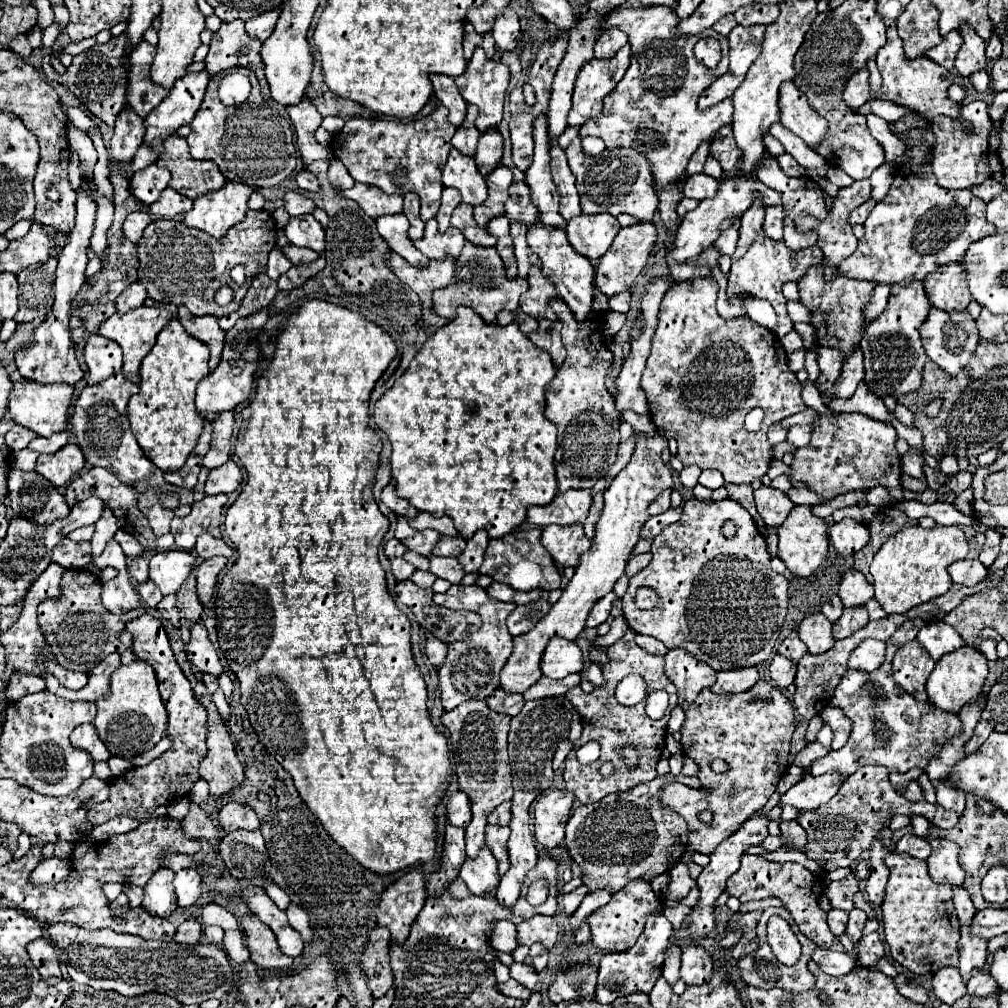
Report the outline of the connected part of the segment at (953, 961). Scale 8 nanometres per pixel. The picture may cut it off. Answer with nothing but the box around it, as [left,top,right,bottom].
[881,853,959,975]

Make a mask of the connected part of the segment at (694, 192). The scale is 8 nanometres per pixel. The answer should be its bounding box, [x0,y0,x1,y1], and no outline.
[683,173,719,199]

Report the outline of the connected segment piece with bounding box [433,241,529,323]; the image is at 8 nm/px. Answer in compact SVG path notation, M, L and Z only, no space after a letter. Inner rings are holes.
M467 241L461 255L455 259L455 263L457 263L455 283L445 289L437 289L433 293L433 311L439 317L445 317L449 321L455 319L455 309L459 305L465 305L465 307L471 307L475 313L479 313L487 323L495 323L495 315L501 309L515 311L519 307L519 297L529 289L527 279L505 277L505 265L497 255L495 247L479 247Z

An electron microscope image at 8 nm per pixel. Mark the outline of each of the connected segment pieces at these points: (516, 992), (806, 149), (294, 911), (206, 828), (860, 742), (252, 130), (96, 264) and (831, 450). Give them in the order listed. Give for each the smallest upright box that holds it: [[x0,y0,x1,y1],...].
[[497,979,531,999],[769,123,829,177],[287,905,313,943],[183,803,223,855],[811,619,961,775],[187,69,297,189],[85,249,103,277],[791,415,901,499]]

